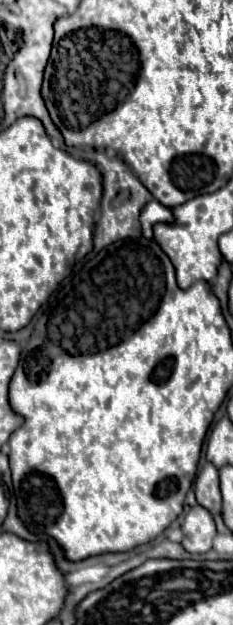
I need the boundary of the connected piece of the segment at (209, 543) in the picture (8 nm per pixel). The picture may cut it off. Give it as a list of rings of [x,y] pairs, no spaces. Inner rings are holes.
[[[195,505],[185,515],[181,529],[183,529],[181,545],[189,553],[207,553],[213,547],[213,537],[217,535],[217,529],[211,513],[205,507]]]

